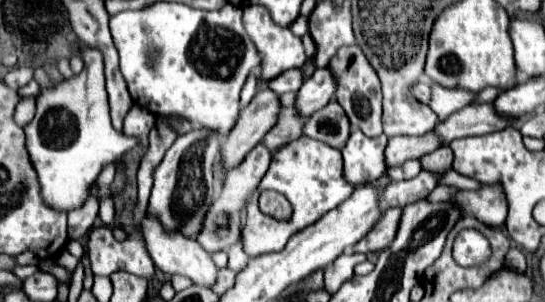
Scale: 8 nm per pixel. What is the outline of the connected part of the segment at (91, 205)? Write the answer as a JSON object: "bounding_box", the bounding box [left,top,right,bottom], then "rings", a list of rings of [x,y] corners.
{"bounding_box":[67,193,99,239],"rings":[[[91,193],[87,197],[87,201],[83,203],[83,207],[73,209],[69,213],[69,221],[67,221],[69,223],[69,239],[79,239],[93,227],[95,219],[97,219],[97,209],[99,209],[99,197]]]}

